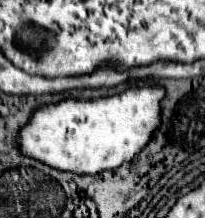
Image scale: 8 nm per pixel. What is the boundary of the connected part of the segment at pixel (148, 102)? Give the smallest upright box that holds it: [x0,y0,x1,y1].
[18,87,164,175]

